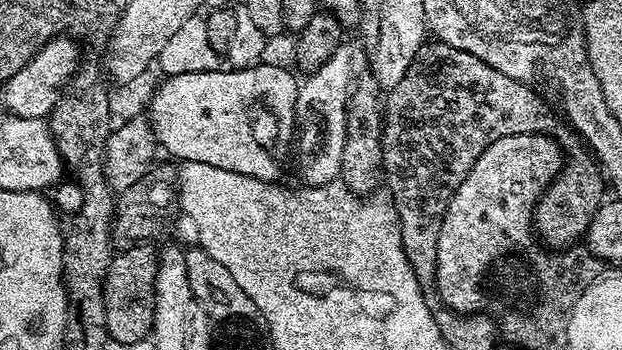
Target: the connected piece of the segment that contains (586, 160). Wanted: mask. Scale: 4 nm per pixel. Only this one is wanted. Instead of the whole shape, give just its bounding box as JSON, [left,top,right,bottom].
[381,39,600,310]

